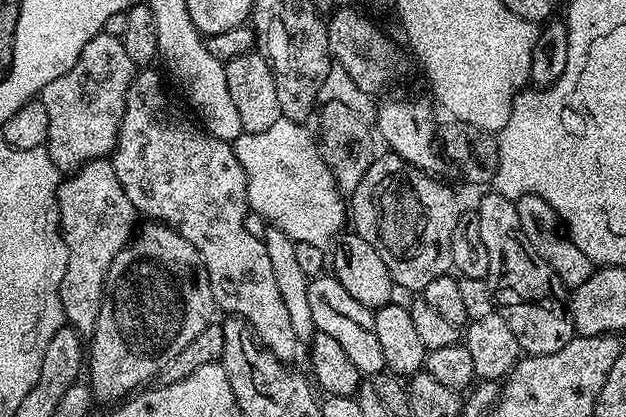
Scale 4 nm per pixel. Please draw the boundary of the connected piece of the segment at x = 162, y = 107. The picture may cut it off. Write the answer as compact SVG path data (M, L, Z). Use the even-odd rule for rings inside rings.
M152 68L141 69L134 76L126 96L126 112L122 116L116 149L110 155L114 172L122 184L122 192L130 196L130 204L134 204L137 215L171 226L190 240L190 244L194 244L208 273L212 301L219 309L221 306L225 310L225 315L244 319L256 333L260 345L280 362L295 363L296 349L301 349L302 343L294 336L286 304L282 304L266 244L259 233L251 234L244 223L250 218L246 172L242 164L238 164L233 143L218 140L189 118L168 99L159 76Z

